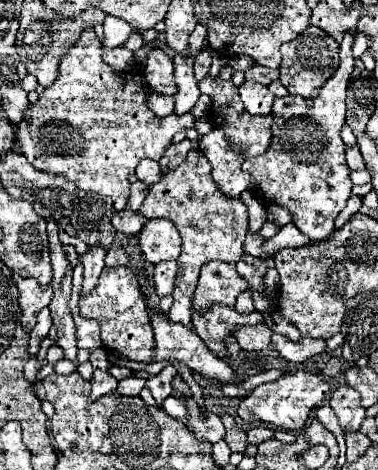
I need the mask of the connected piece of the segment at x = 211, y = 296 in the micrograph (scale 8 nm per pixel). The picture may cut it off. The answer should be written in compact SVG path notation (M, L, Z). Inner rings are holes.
M210 261L202 267L198 287L194 291L194 309L204 313L212 305L234 307L236 297L248 289L248 283L238 275L236 267L222 261Z

